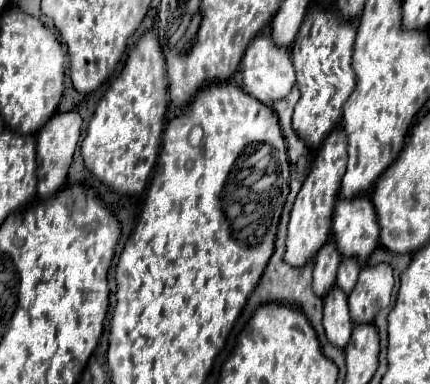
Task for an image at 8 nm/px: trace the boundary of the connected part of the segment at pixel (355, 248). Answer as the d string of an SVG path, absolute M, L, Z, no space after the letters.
M369 195L337 199L333 213L333 237L343 257L365 261L379 245L379 225Z

